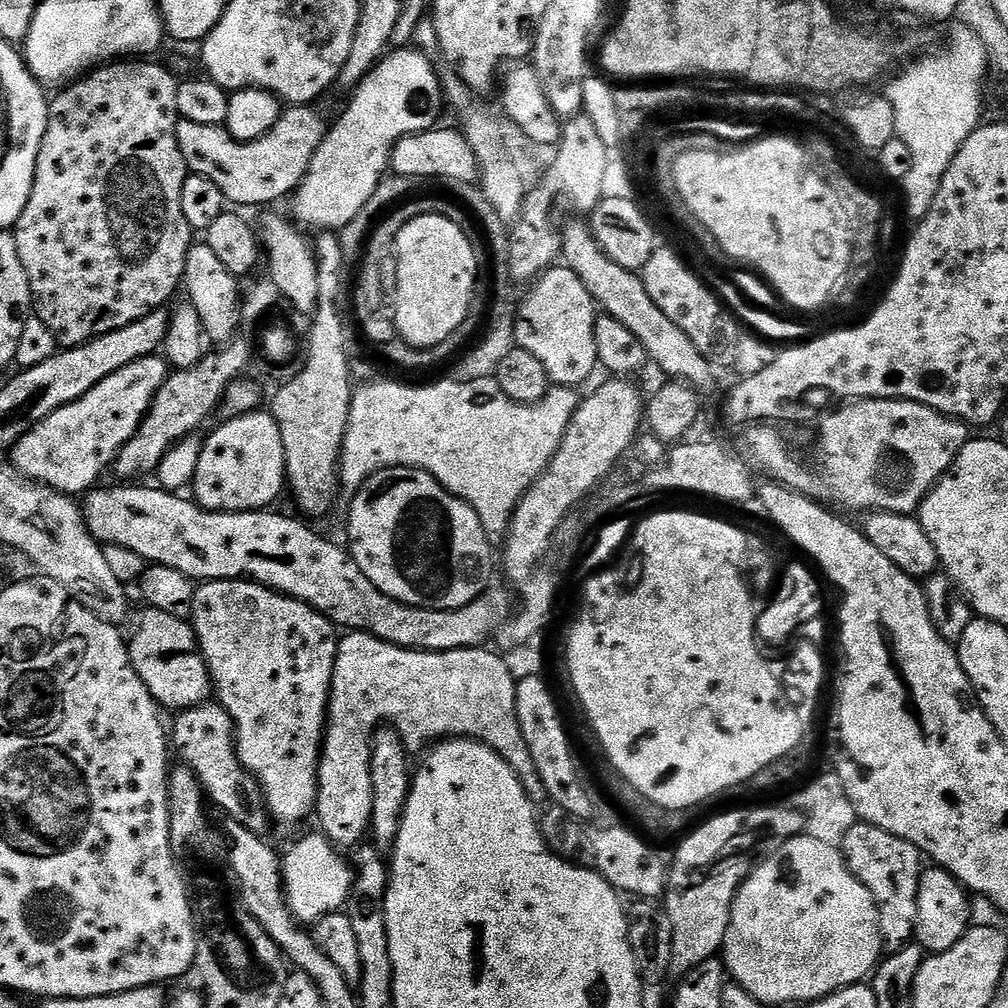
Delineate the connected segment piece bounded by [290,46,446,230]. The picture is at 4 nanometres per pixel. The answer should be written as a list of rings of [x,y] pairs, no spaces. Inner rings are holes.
[[[415,47],[389,51],[384,59],[373,68],[371,74],[351,93],[352,101],[344,108],[344,113],[336,120],[336,125],[329,127],[324,134],[324,141],[318,146],[310,162],[308,172],[300,187],[291,197],[291,215],[305,229],[339,230],[350,222],[370,202],[370,194],[378,190],[381,180],[389,171],[394,146],[402,138],[419,132],[429,132],[437,127],[440,111],[445,111],[444,90],[440,82],[437,66],[432,65],[433,57],[425,55]]]

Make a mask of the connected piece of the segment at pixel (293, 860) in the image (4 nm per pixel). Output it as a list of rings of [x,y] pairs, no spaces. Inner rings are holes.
[[[304,836],[282,856],[284,866],[284,896],[293,916],[305,926],[315,925],[323,916],[341,911],[352,893],[354,868],[343,851],[324,837]]]

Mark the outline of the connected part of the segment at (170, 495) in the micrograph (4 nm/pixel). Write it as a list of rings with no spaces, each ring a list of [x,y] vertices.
[[[128,482],[125,483],[123,486],[116,486],[120,488],[103,488],[103,486],[97,486],[91,491],[87,493],[83,497],[82,500],[82,511],[84,514],[84,524],[88,527],[90,530],[90,534],[97,540],[97,542],[102,546],[107,546],[110,544],[117,544],[118,546],[122,546],[126,550],[130,550],[134,554],[138,554],[141,556],[142,559],[145,560],[149,565],[160,565],[162,567],[170,567],[172,570],[180,571],[181,574],[184,576],[187,576],[189,580],[193,582],[207,582],[209,580],[242,580],[242,579],[250,579],[256,581],[257,584],[264,584],[267,588],[272,588],[275,590],[275,592],[280,592],[284,596],[293,596],[295,600],[300,600],[304,604],[309,604],[314,610],[318,610],[322,615],[332,624],[336,625],[337,629],[340,630],[351,630],[353,632],[368,632],[371,634],[371,636],[376,636],[379,638],[379,640],[385,640],[388,644],[393,644],[394,646],[398,646],[399,648],[414,648],[417,652],[445,652],[446,650],[458,650],[459,648],[474,648],[477,646],[484,646],[487,645],[489,642],[488,639],[495,637],[497,633],[499,633],[500,627],[506,623],[506,621],[509,619],[510,613],[513,611],[512,604],[510,601],[508,601],[508,596],[506,593],[503,592],[502,589],[496,588],[496,586],[490,586],[488,589],[485,590],[482,595],[479,596],[478,599],[476,599],[474,602],[470,602],[466,606],[462,606],[461,608],[455,608],[454,610],[434,610],[433,608],[423,608],[422,606],[410,606],[409,604],[403,604],[402,602],[398,602],[394,598],[390,598],[386,594],[382,594],[382,590],[378,590],[378,586],[374,586],[374,582],[370,582],[370,578],[366,578],[366,574],[362,574],[362,570],[358,570],[358,562],[354,562],[354,558],[352,557],[351,552],[348,551],[347,547],[341,546],[340,548],[338,545],[335,544],[332,540],[327,540],[324,536],[319,536],[318,533],[315,532],[312,528],[307,528],[306,525],[303,524],[305,521],[303,519],[295,520],[292,516],[283,516],[280,512],[272,512],[276,510],[261,510],[258,512],[211,512],[210,510],[206,510],[205,508],[200,507],[199,504],[196,503],[195,499],[187,498],[188,500],[183,500],[183,495],[177,494],[175,491],[162,488],[159,486],[153,486],[153,488],[147,488],[146,485],[140,484],[144,482]]]

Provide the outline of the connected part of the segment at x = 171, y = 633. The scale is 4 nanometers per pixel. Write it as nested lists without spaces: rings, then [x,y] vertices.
[[[145,607],[140,621],[136,624],[136,633],[128,644],[128,653],[132,665],[142,682],[150,690],[157,705],[175,710],[195,708],[209,699],[213,691],[212,677],[208,674],[208,663],[200,655],[196,629],[187,619],[174,617],[162,610]]]

